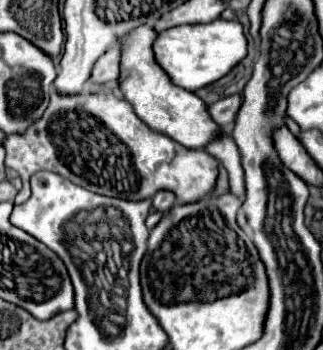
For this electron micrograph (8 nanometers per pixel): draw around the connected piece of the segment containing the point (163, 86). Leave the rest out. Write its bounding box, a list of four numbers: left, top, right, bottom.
[119,24,223,148]

